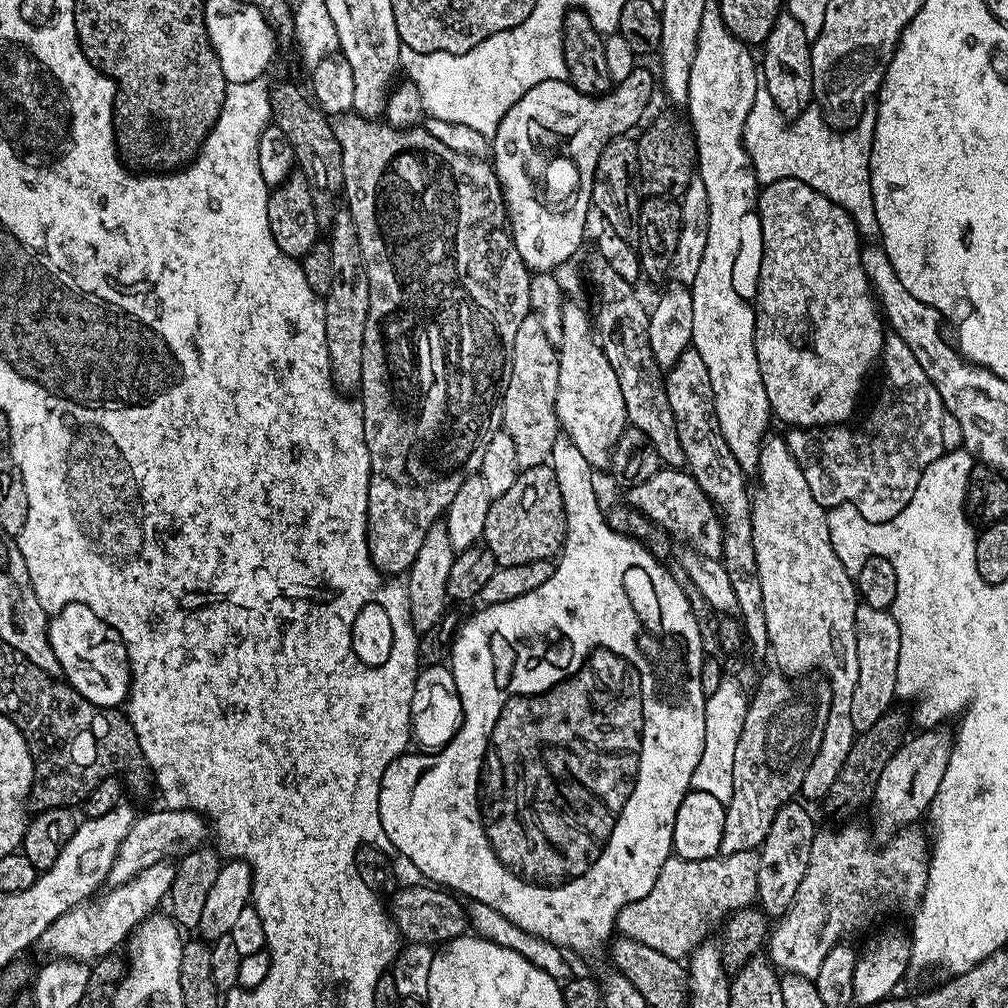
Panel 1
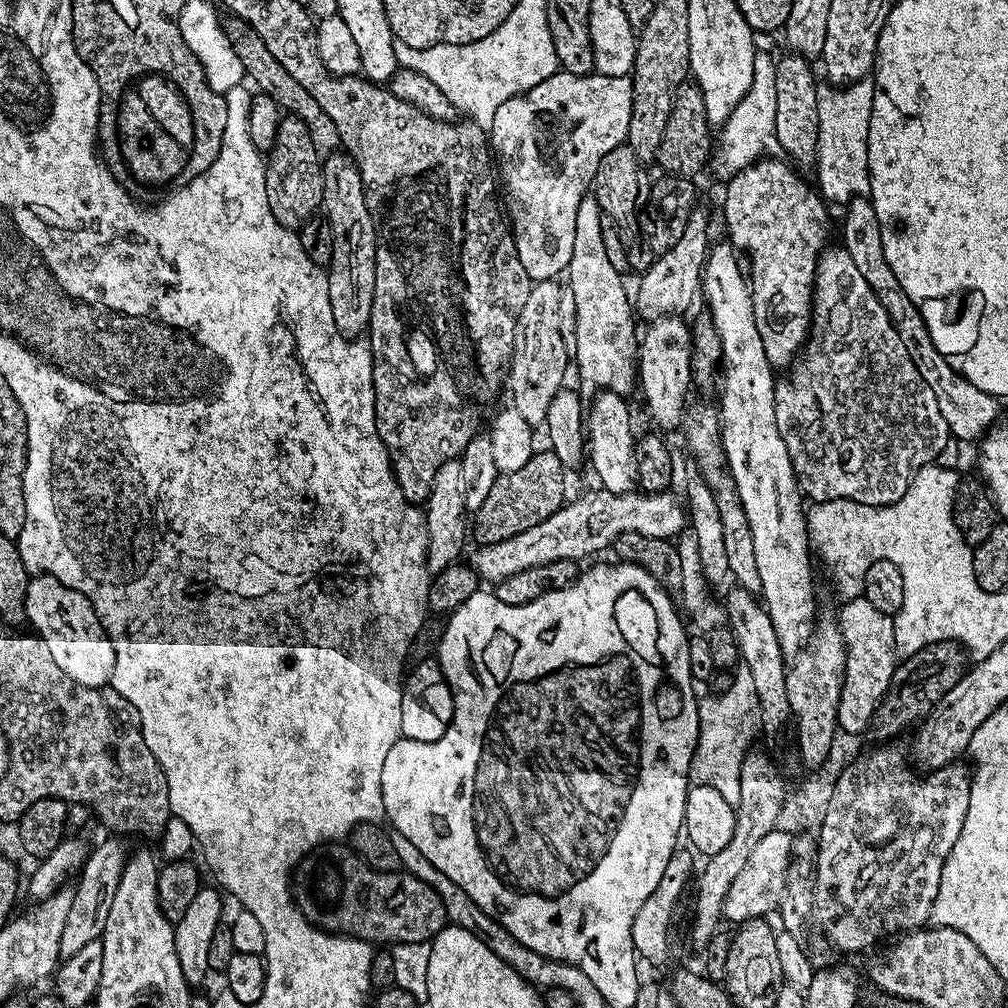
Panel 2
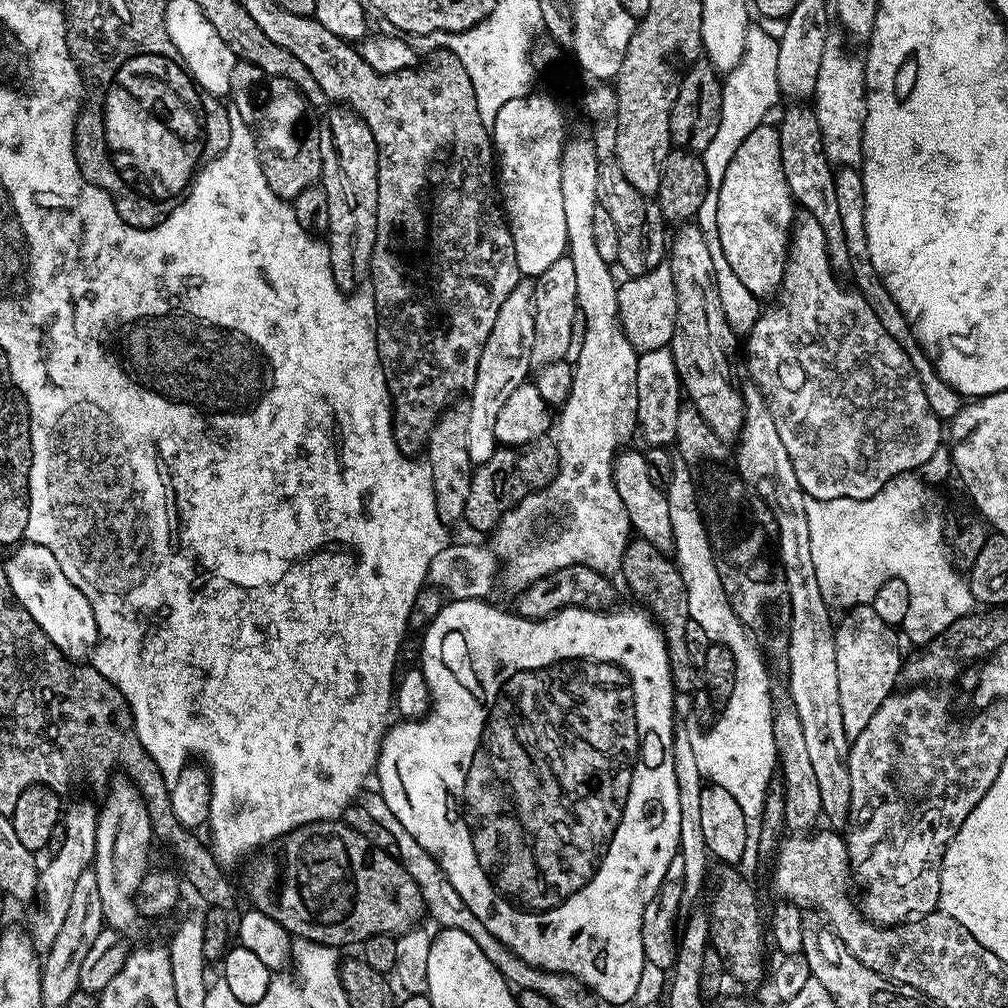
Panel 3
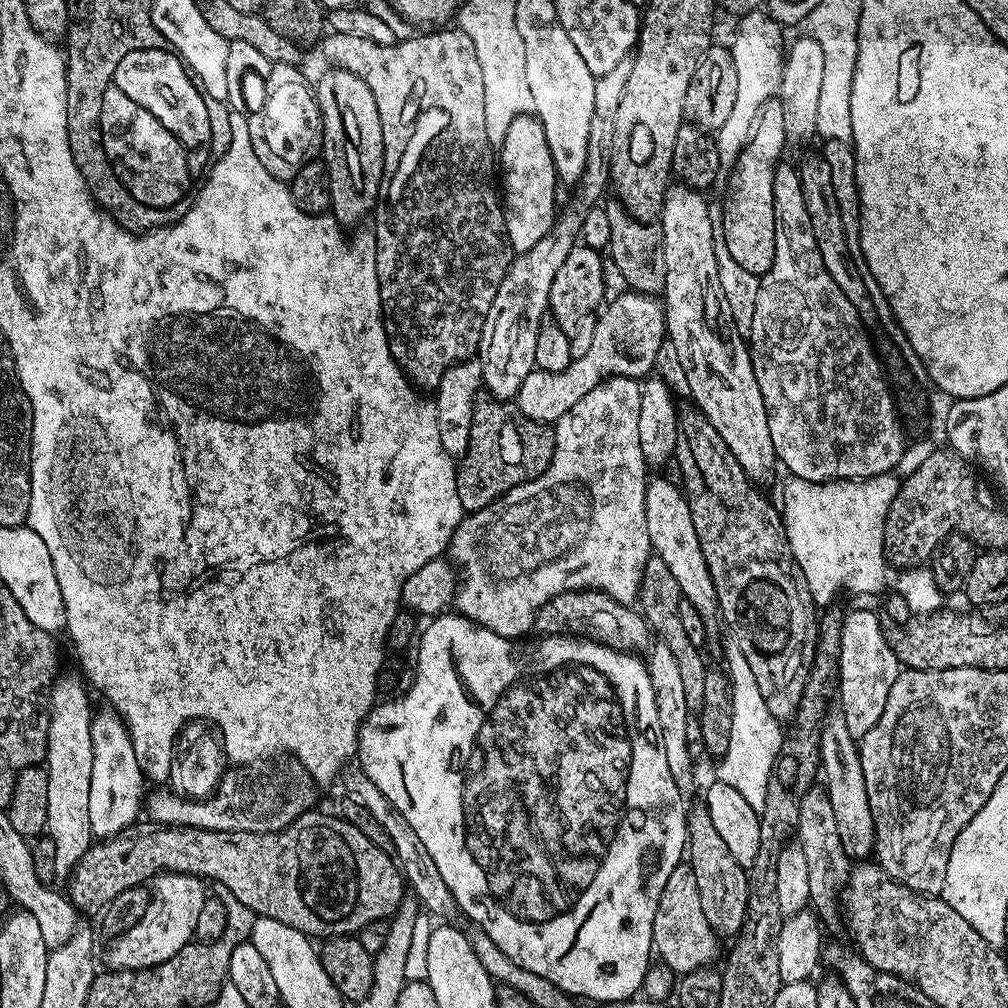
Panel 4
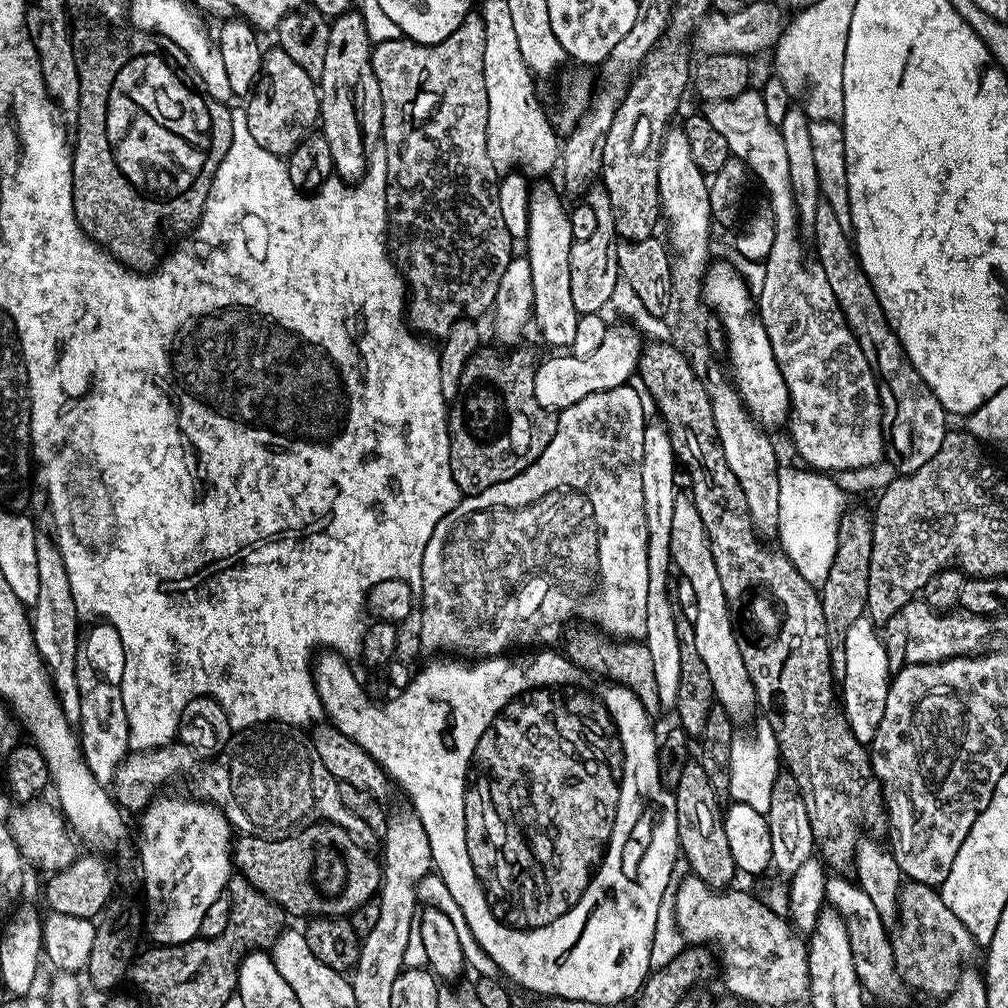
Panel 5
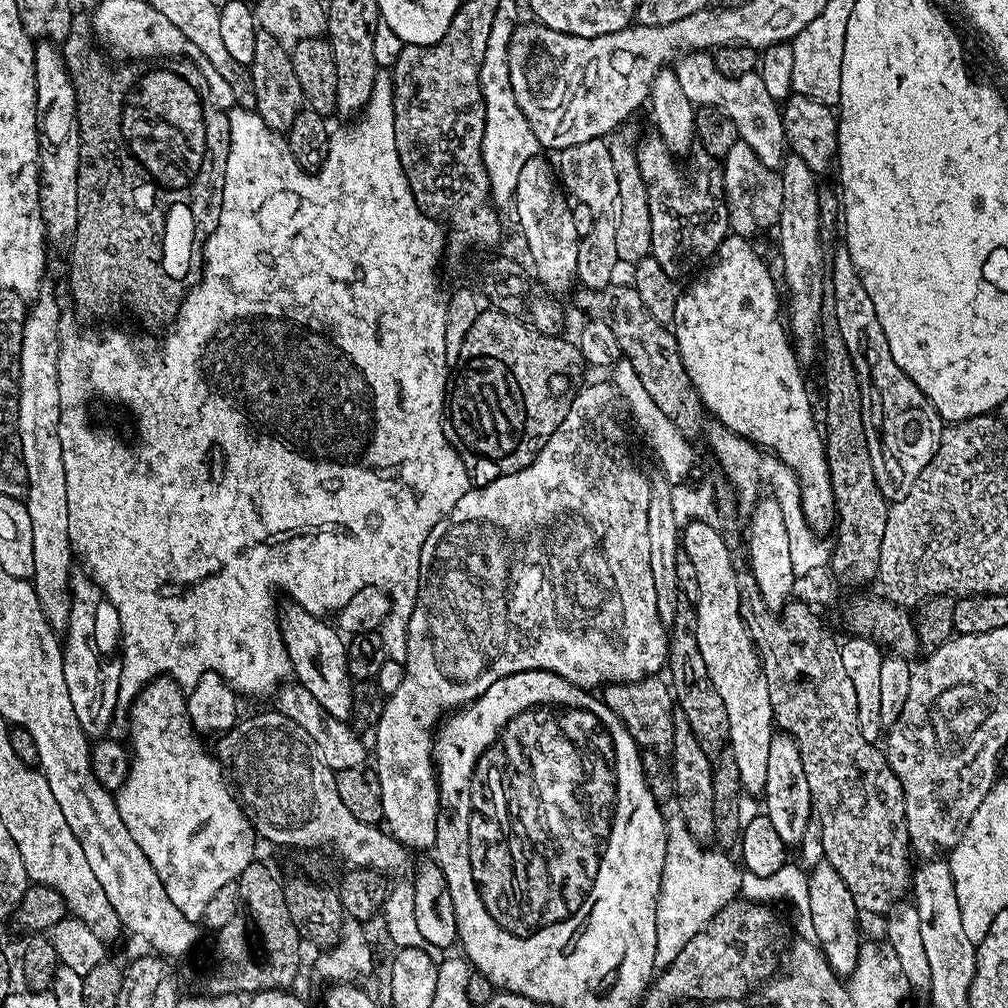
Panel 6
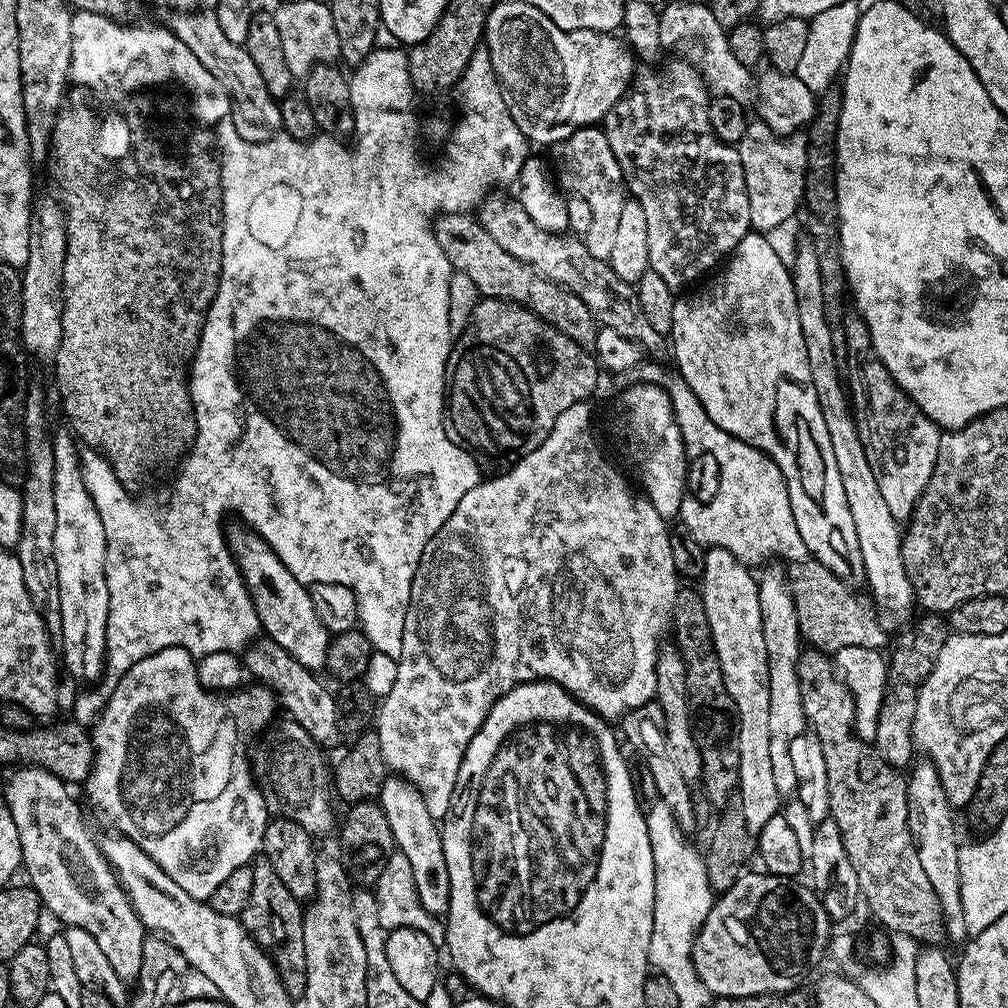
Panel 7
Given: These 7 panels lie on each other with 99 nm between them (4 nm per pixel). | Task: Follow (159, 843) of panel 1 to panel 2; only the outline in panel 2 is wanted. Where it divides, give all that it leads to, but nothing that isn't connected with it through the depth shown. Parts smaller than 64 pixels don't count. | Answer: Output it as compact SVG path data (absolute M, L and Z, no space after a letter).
M106 838L96 849L87 853L86 859L79 869L80 881L73 887L74 900L67 915L66 926L61 938L61 957L67 958L78 954L84 946L104 935L104 923L108 917L108 907L112 901L114 890L118 890L118 882L122 878L122 870L126 863L126 851L116 838Z

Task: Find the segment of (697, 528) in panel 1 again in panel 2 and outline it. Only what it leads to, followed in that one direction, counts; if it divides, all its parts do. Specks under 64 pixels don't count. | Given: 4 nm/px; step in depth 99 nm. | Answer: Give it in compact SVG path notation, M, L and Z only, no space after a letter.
M594 488L576 500L565 503L538 526L532 526L500 543L477 547L478 550L468 561L469 565L483 583L486 581L489 583L487 585L494 586L502 578L528 570L531 566L562 560L583 561L582 558L596 552L607 551L622 533L642 534L655 540L673 539L685 531L688 514L681 499L672 495L671 491L616 495L612 491Z

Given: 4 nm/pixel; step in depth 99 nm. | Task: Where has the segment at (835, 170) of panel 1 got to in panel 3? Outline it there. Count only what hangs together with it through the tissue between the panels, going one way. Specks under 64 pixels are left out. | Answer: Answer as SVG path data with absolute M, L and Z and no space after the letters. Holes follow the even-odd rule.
M757 26L749 27L743 56L735 70L727 73L723 83L722 115L719 119L718 131L700 156L707 174L708 190L702 206L699 207L696 225L702 230L706 246L709 247L710 258L713 259L719 286L719 298L722 302L723 313L726 314L727 324L738 336L746 336L752 331L757 318L762 314L762 306L759 299L750 295L744 284L737 281L737 275L734 274L734 270L731 269L726 259L726 254L722 251L718 229L719 189L722 178L725 177L726 167L730 164L730 159L734 158L735 151L746 140L747 135L768 118L768 112L778 102L781 103L782 97L777 78L779 49L779 39ZM836 38L829 39L822 58L822 70L818 70L814 107L818 126L822 126L824 152L833 165L856 166L863 161L867 97L863 59L859 55L848 56L847 50L836 41Z

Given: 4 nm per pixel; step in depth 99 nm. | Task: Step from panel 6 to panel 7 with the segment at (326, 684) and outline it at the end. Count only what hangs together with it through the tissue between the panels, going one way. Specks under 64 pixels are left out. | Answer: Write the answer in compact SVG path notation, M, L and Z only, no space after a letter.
M236 522L226 532L228 549L232 551L232 559L240 570L243 580L252 599L254 610L260 619L260 626L265 637L272 639L308 668L312 673L319 673L327 662L327 648L330 633L315 614L314 603L311 602L309 589L282 562L267 542L243 523Z

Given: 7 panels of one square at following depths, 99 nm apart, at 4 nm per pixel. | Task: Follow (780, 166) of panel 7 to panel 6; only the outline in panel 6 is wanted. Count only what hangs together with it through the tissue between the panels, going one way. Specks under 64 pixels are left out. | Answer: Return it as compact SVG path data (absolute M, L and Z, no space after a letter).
M742 142L730 149L730 154L722 157L724 164L724 188L722 200L728 210L728 226L735 235L756 238L767 228L775 229L782 214L782 182L779 171L767 168L756 157L754 150Z

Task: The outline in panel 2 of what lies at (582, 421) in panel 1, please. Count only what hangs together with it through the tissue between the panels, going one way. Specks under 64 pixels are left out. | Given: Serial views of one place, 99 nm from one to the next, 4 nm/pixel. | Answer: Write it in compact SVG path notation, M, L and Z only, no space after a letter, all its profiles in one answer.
M604 394L600 401L593 406L586 416L586 456L592 459L592 468L600 479L599 487L612 491L616 495L631 493L637 487L636 446L637 441L632 438L632 416L628 413L625 401L615 394Z

